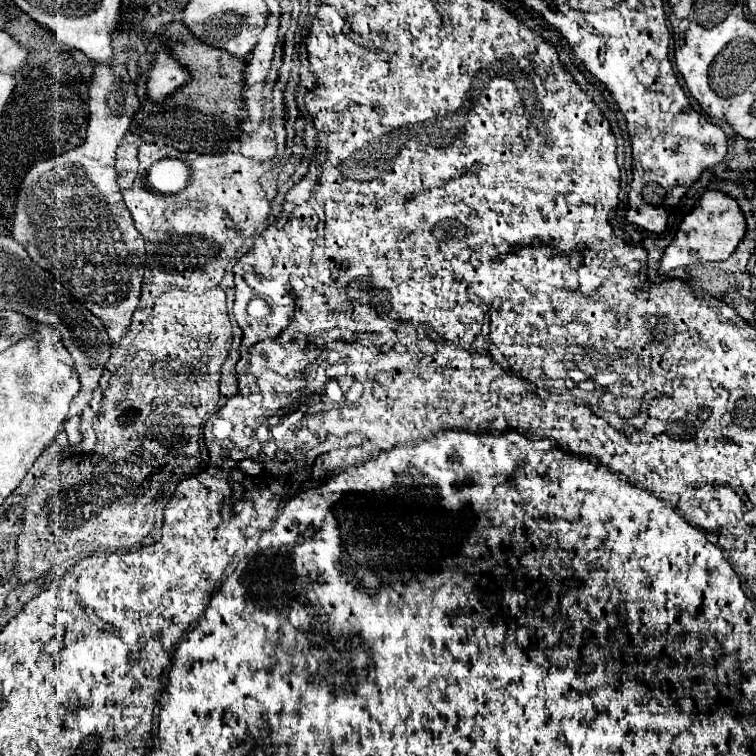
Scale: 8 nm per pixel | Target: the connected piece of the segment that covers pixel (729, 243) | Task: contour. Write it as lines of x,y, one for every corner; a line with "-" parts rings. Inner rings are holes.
708,190
696,204
694,208
684,216
674,240
668,244
660,258
660,272
668,272
672,268
680,266
690,266
690,264
702,264
710,260
726,260
740,240
744,238
746,232
746,220
744,214
740,212
738,204
734,198
730,198
724,192
718,190

